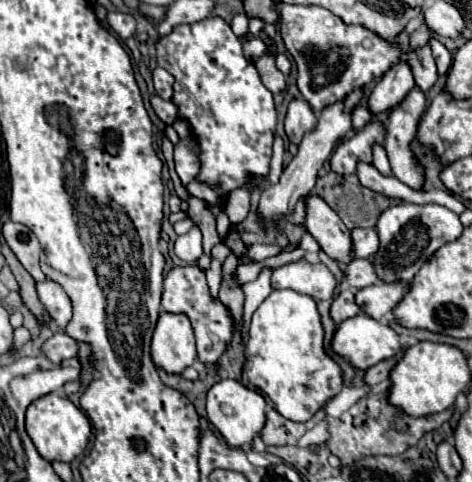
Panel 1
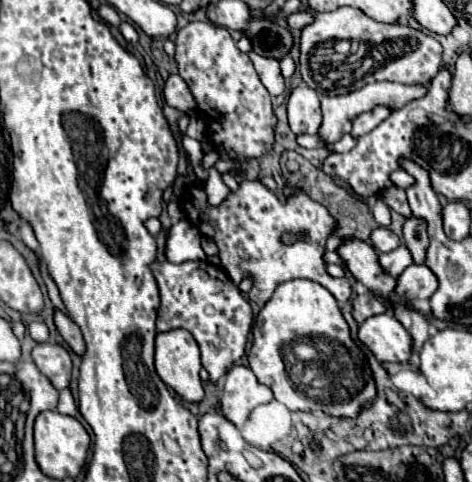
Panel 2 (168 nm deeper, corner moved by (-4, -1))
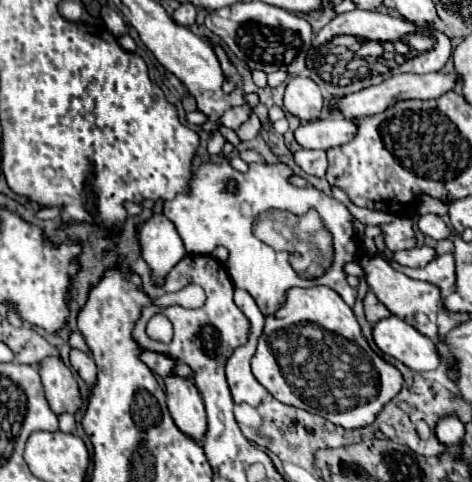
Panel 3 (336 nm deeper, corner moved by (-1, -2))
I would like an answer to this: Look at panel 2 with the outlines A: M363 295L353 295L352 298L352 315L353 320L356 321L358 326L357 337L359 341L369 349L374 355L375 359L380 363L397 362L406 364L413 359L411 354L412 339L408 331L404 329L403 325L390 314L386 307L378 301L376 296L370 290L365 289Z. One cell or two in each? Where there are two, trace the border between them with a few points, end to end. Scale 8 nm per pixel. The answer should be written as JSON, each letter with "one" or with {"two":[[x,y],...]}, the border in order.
{"A":{"two":[[387,312],[373,314],[358,326]]}}

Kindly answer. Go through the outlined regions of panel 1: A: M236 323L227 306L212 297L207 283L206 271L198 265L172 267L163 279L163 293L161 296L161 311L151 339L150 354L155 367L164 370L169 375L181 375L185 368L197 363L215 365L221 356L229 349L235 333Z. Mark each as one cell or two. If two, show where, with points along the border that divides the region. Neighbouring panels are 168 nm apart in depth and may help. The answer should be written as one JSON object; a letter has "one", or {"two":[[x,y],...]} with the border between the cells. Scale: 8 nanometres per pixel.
{"A":{"two":[[161,311],[182,313],[188,319],[195,339],[197,362]]}}

